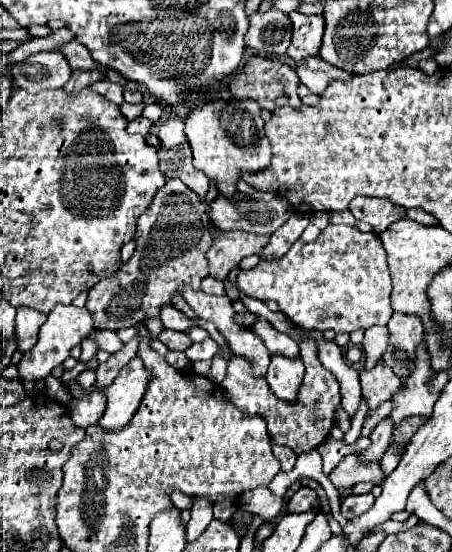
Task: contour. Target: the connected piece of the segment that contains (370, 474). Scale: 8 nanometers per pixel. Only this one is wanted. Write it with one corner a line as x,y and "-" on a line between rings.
350,453
334,467
334,471
328,477
334,483
334,487
344,495
344,491
352,489
360,481
370,481
374,485
382,485
388,475
384,475
380,461
364,463
360,453

